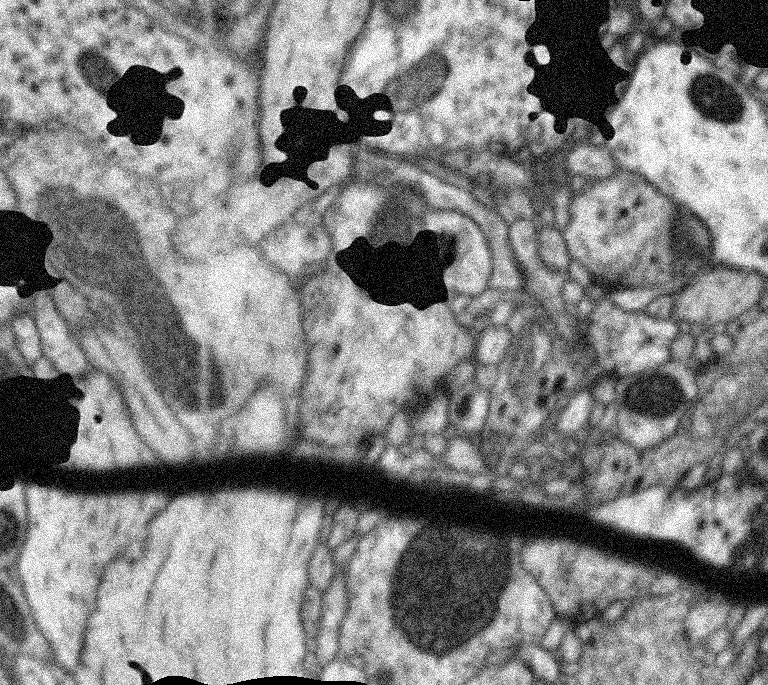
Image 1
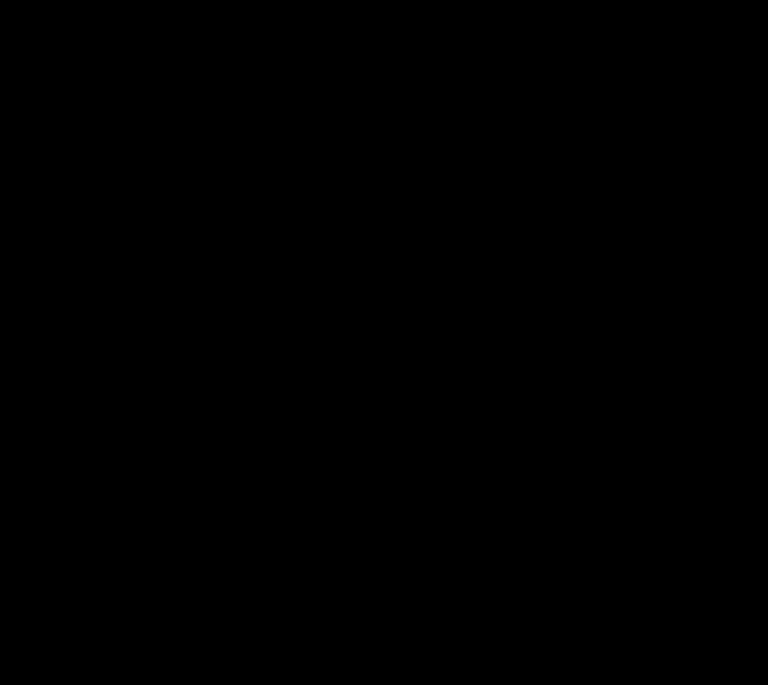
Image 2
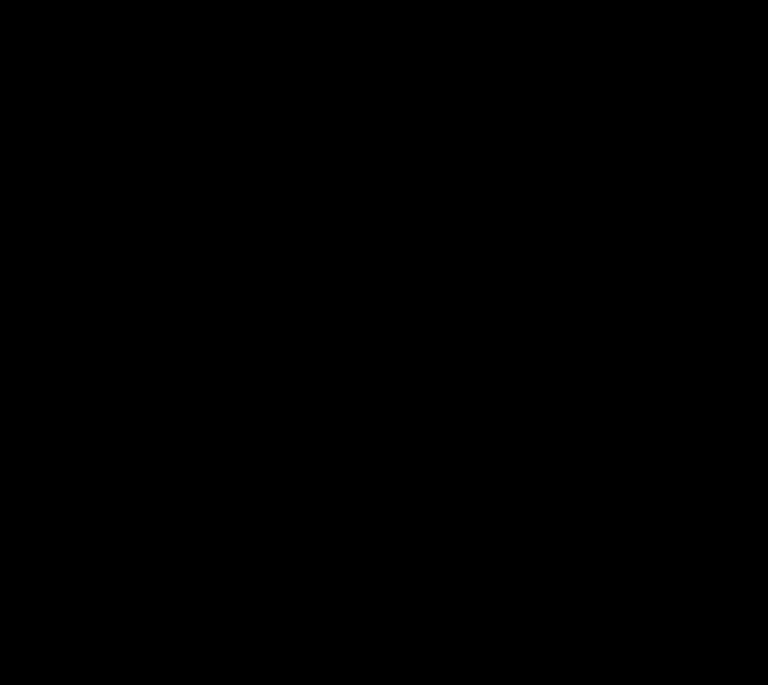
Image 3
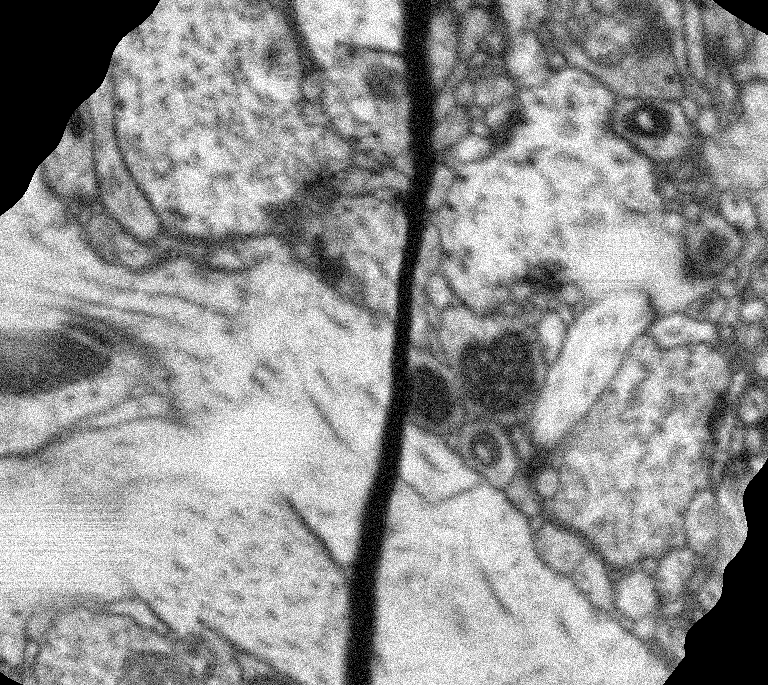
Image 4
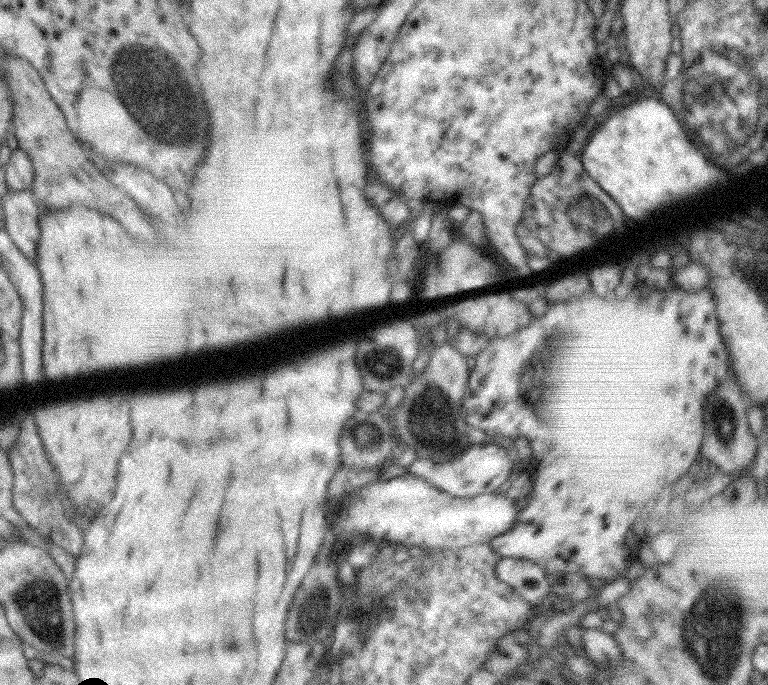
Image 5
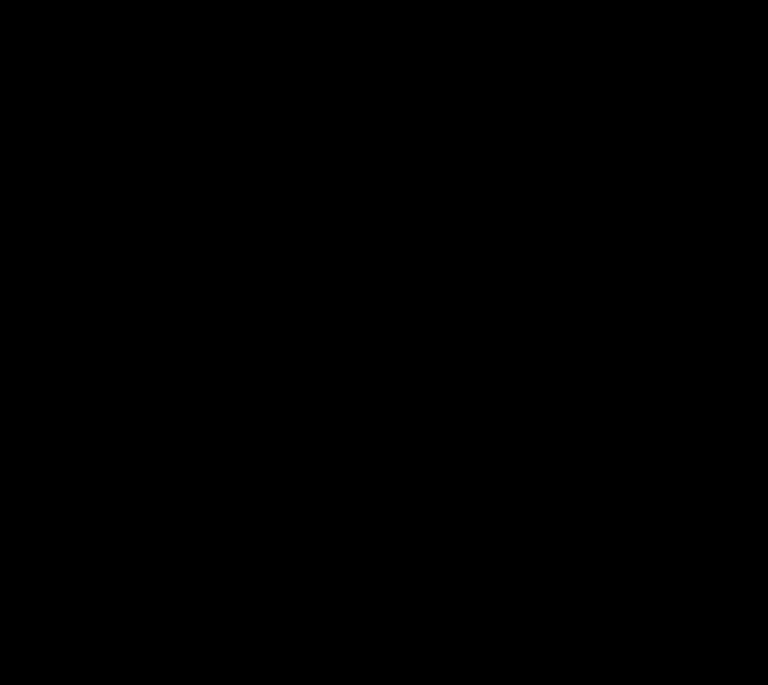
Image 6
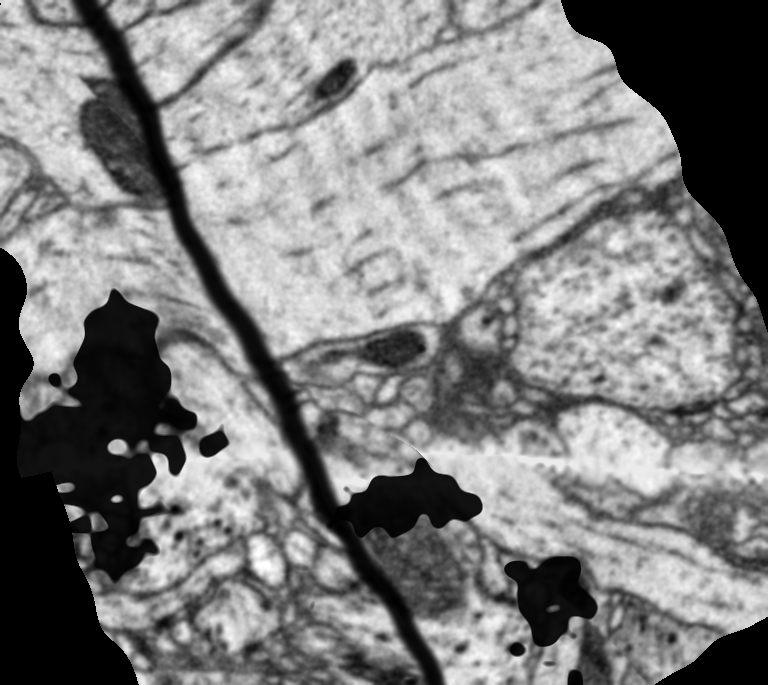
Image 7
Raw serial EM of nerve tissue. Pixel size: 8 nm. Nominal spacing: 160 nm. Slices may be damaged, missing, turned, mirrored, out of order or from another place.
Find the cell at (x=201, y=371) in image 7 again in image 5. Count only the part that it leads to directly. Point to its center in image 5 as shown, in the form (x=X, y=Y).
(x=411, y=511)

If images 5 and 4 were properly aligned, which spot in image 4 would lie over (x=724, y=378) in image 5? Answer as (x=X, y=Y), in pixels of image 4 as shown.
(x=645, y=102)

